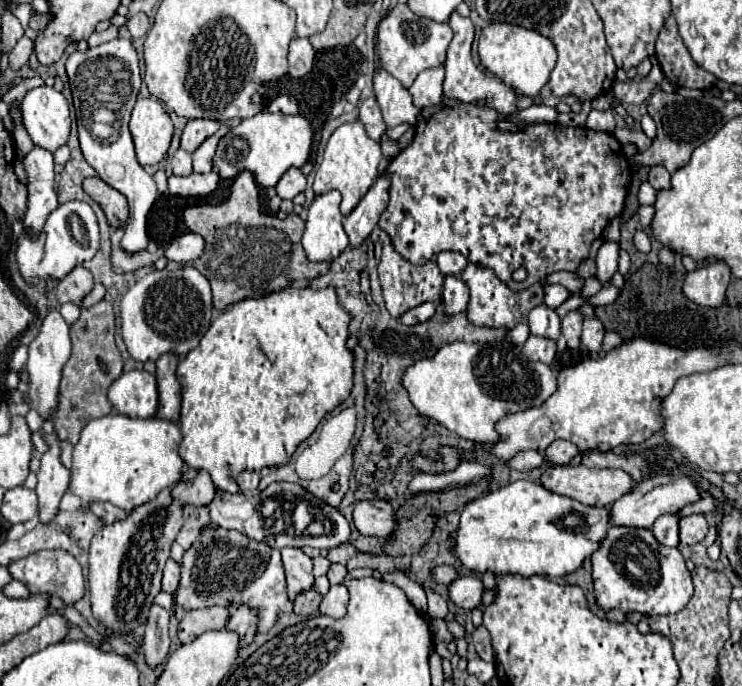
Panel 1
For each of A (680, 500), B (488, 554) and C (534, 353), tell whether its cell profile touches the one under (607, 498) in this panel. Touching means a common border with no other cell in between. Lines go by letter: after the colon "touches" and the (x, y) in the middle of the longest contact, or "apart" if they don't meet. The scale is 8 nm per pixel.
A: touches (623, 495)
B: touches (571, 497)
C: apart

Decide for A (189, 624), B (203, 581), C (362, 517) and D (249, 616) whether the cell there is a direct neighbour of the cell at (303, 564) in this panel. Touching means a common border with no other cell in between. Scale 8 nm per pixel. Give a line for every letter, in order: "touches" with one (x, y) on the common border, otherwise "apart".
A: apart
B: touches (285, 577)
C: apart
D: apart

